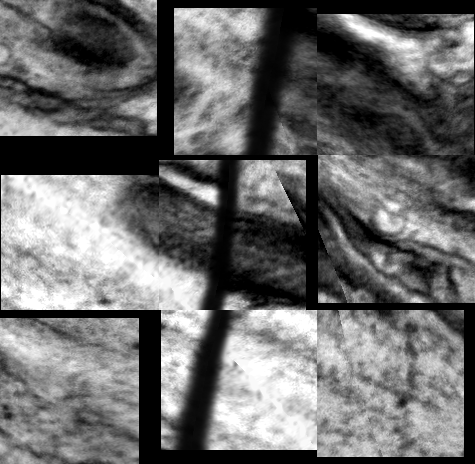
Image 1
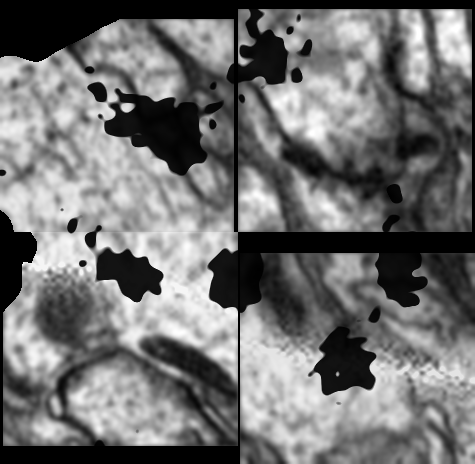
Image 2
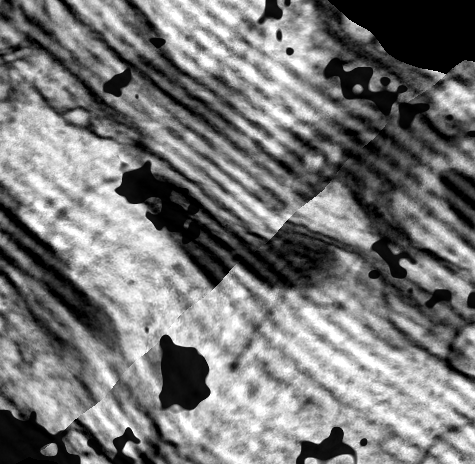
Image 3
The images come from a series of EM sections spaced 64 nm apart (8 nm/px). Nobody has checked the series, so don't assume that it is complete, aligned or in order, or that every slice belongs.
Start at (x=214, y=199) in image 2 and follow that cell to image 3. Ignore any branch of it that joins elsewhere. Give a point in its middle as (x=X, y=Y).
(x=411, y=325)

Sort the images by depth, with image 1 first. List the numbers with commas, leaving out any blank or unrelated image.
1, 3, 2

